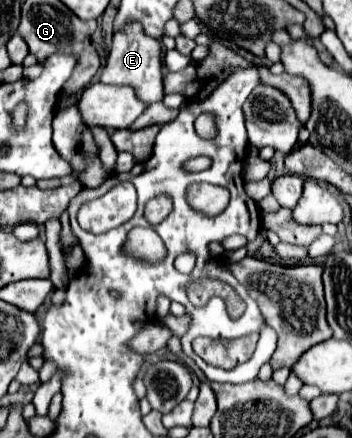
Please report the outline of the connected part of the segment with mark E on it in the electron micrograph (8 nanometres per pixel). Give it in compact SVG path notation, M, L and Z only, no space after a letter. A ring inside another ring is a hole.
M129 21L125 23L111 41L111 51L107 57L107 63L99 75L99 81L105 85L129 85L135 89L137 97L145 101L147 105L157 103L165 97L163 91L163 63L161 63L161 41L145 35L141 23Z

